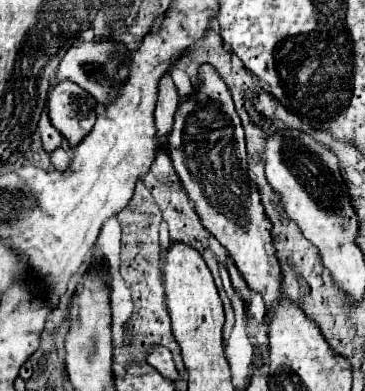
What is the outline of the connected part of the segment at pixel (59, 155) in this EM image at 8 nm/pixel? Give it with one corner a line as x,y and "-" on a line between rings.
61,147
51,153
51,165
53,165
55,169
61,169
61,171
63,171
63,169
69,165
69,161
71,161
69,153
65,153

